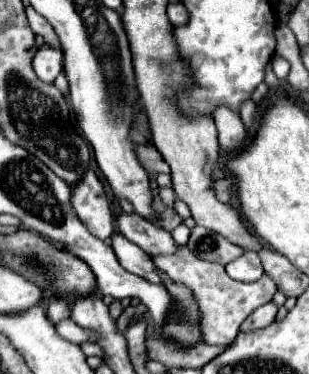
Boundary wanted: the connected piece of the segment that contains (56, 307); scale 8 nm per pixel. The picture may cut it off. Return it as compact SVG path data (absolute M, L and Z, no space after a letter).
M64 299L52 301L50 307L48 307L48 317L50 317L52 323L58 323L60 319L68 319L70 317L70 309L68 309L66 301Z

